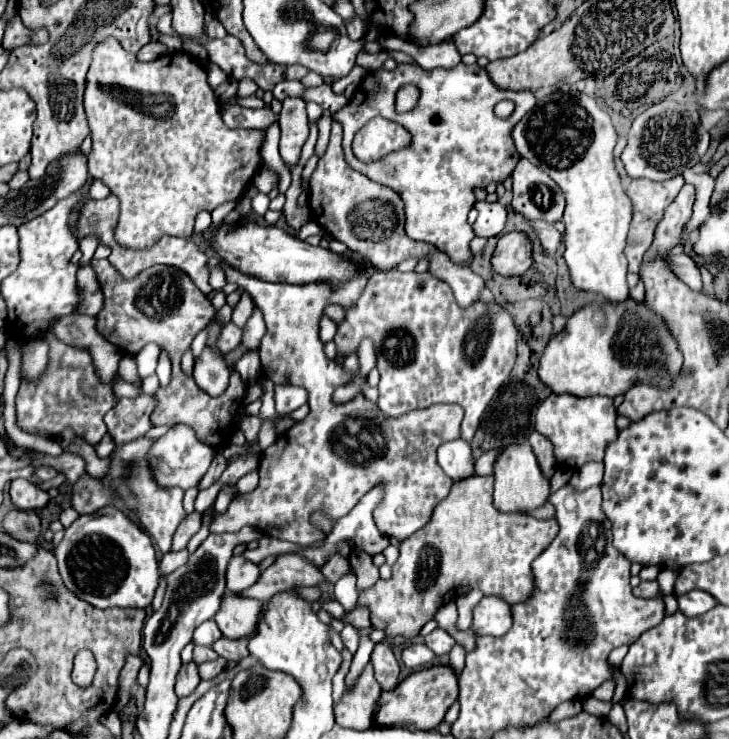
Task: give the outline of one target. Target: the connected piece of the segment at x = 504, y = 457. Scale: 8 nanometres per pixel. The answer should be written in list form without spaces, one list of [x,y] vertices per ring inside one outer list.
[[[509,444],[495,462],[495,508],[501,512],[531,512],[549,500],[549,480],[543,476],[529,444]]]

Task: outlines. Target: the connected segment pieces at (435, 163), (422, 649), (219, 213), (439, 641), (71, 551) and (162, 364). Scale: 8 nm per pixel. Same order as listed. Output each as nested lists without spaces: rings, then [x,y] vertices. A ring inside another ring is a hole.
[[[459,62],[459,66],[455,66],[451,70],[445,70],[445,68],[421,70],[419,64],[397,64],[397,68],[391,72],[387,72],[387,70],[369,72],[365,76],[365,80],[359,84],[359,88],[357,88],[355,96],[349,100],[349,104],[333,114],[333,120],[341,122],[341,126],[343,126],[343,152],[345,152],[347,164],[353,170],[369,176],[371,180],[385,184],[401,194],[401,198],[405,202],[407,236],[411,240],[421,240],[421,242],[429,242],[429,244],[437,246],[457,266],[469,266],[473,260],[473,252],[471,252],[469,242],[475,238],[471,224],[467,224],[467,214],[475,204],[473,186],[485,188],[493,180],[503,182],[507,176],[511,176],[513,168],[519,162],[519,154],[515,150],[511,130],[527,114],[527,110],[531,110],[535,106],[535,102],[537,102],[535,96],[529,92],[511,92],[511,90],[503,92],[503,90],[499,90],[491,82],[487,70],[481,68],[479,64],[467,66],[467,64]],[[405,84],[413,84],[419,88],[419,102],[413,110],[409,110],[405,114],[397,114],[395,112],[395,94]],[[501,100],[515,102],[515,110],[509,118],[499,118],[493,114],[495,104]],[[375,116],[383,116],[387,120],[401,124],[405,130],[411,132],[413,140],[411,140],[411,146],[405,150],[393,152],[387,158],[371,162],[371,164],[363,164],[353,156],[351,142],[353,142],[353,136]]]
[[[413,642],[409,644],[403,654],[401,654],[401,662],[411,668],[411,670],[417,670],[417,668],[423,668],[423,666],[429,666],[433,662],[435,654],[423,644],[423,642]]]
[[[227,202],[227,204],[217,206],[217,208],[211,212],[211,214],[213,214],[213,224],[217,226],[217,224],[219,224],[219,222],[221,222],[221,220],[223,220],[235,206],[237,206],[237,202]]]
[[[437,628],[437,630],[433,630],[431,634],[427,634],[427,636],[423,638],[423,642],[425,642],[437,656],[449,654],[451,648],[453,648],[453,644],[455,644],[455,640],[453,640],[453,638],[449,636],[449,632],[445,632],[443,628]]]
[[[103,510],[103,516],[79,516],[67,530],[59,546],[53,548],[63,584],[77,598],[97,608],[147,608],[153,600],[159,566],[151,538],[123,512]]]
[[[161,352],[161,356],[159,356],[157,376],[159,376],[161,386],[167,386],[167,384],[169,384],[169,380],[171,380],[171,362],[169,362],[169,356],[167,356],[165,352]]]

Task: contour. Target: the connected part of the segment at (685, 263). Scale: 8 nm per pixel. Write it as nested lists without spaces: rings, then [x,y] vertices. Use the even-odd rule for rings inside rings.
[[[673,254],[673,258],[669,258],[669,262],[673,262],[673,270],[675,274],[691,288],[691,290],[701,290],[703,282],[701,282],[701,274],[699,268],[695,264],[695,260],[687,254]]]

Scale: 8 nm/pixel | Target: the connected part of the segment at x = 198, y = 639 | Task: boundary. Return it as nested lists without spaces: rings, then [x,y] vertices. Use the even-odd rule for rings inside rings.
[[[207,620],[203,622],[197,630],[195,630],[195,636],[193,636],[193,642],[195,644],[205,644],[205,646],[211,646],[211,642],[215,642],[217,638],[221,638],[221,630],[217,628],[215,620]]]

